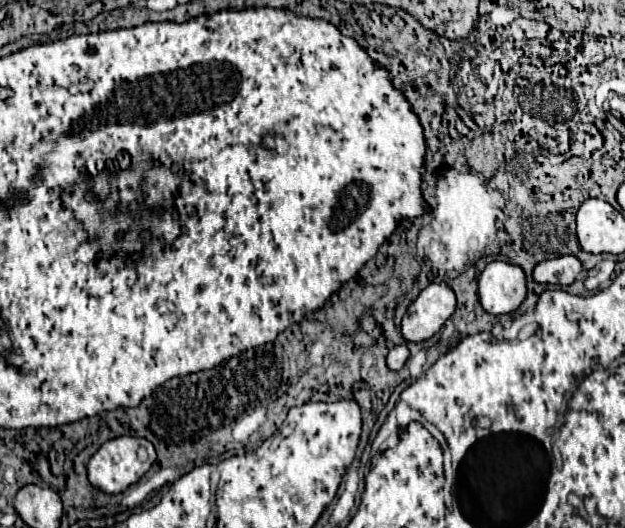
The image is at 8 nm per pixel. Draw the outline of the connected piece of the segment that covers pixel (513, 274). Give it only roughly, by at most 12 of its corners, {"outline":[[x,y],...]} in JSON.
{"outline":[[493,261],[479,277],[487,313],[513,313],[525,299],[519,265]]}

